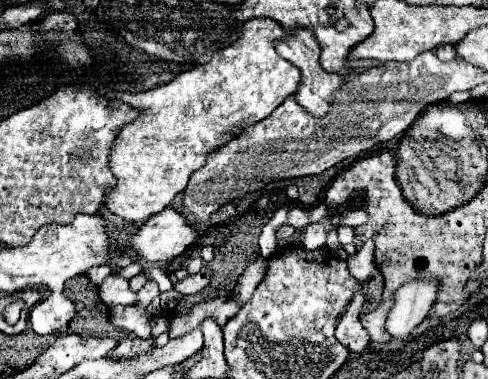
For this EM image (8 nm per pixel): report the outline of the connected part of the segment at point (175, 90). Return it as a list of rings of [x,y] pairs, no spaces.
[[[251,19],[245,21],[239,33],[239,39],[229,47],[221,49],[213,55],[213,59],[205,65],[197,65],[185,73],[179,73],[171,83],[141,91],[141,93],[113,93],[123,103],[141,111],[139,119],[131,125],[125,125],[115,139],[113,153],[111,153],[111,171],[117,177],[117,185],[113,191],[107,193],[107,209],[125,221],[139,223],[149,219],[151,215],[161,213],[171,201],[185,191],[191,173],[207,163],[207,157],[215,147],[229,143],[235,135],[241,135],[253,123],[263,121],[279,107],[289,95],[295,93],[299,85],[299,69],[287,63],[283,57],[277,55],[273,41],[285,35],[283,27],[279,27],[273,19]]]

